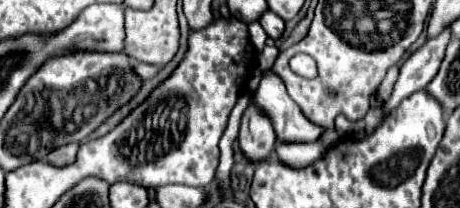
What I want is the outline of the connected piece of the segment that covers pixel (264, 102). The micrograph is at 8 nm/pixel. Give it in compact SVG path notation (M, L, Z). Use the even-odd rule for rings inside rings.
M264 71L252 103L266 111L266 117L274 123L278 141L318 141L324 131L302 115L300 107L288 97L282 79L272 71Z

